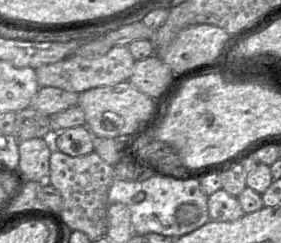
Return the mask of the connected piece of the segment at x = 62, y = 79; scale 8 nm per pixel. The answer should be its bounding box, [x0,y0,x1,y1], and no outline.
[35,46,136,94]

